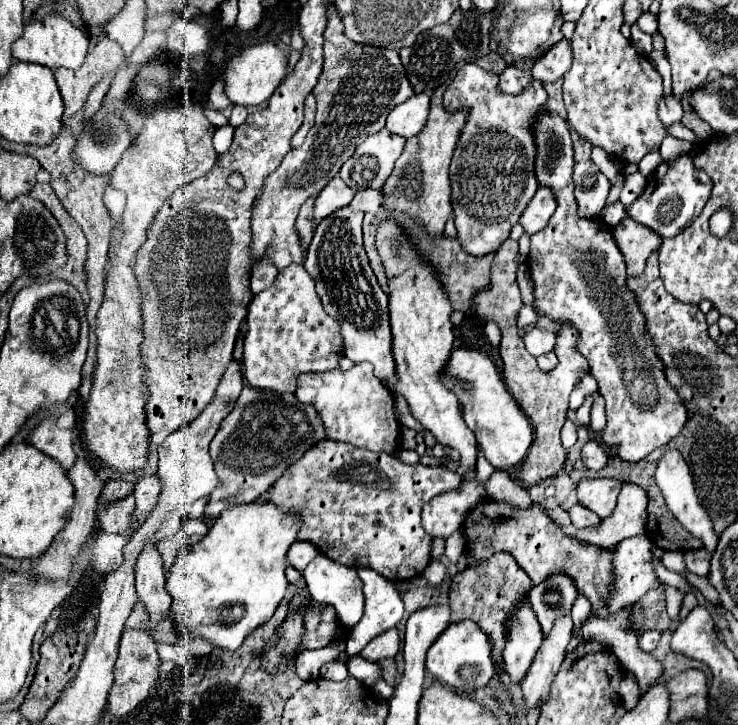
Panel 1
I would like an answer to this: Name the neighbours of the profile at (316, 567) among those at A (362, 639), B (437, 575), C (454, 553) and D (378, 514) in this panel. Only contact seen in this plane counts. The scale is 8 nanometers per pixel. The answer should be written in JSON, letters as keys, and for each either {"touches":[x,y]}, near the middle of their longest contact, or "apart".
{"A":{"touches":[363,597]},"B":"apart","C":"apart","D":{"touches":[337,561]}}

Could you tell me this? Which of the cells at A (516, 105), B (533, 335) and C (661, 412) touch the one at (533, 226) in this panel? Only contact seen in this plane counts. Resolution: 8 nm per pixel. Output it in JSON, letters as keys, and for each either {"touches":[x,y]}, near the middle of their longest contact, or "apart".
{"A":{"touches":[528,203]},"B":"apart","C":{"touches":[555,208]}}

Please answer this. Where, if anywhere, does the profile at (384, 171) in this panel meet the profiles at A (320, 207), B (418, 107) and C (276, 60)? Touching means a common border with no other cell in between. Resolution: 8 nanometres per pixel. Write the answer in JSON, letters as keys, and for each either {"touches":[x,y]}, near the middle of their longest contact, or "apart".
{"A":{"touches":[346,183]},"B":{"touches":[395,133]},"C":"apart"}

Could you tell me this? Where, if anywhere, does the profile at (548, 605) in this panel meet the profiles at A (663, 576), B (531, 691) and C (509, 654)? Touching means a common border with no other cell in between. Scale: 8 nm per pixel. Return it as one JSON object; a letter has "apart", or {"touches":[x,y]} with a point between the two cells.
{"A":"apart","B":{"touches":[553,621]},"C":{"touches":[535,615]}}

